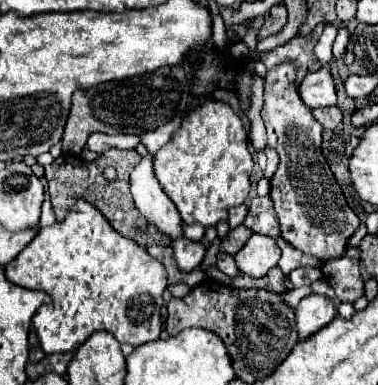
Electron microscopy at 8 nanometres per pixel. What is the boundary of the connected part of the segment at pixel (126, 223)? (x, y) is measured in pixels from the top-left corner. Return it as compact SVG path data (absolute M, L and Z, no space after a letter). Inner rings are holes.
M110 149L104 155L96 157L90 163L76 163L76 159L72 155L62 153L58 159L54 159L52 165L46 167L46 179L48 179L48 193L50 193L50 201L56 213L56 221L64 219L68 215L68 211L72 209L72 205L76 203L76 199L86 199L88 203L92 203L96 209L100 209L104 213L104 217L110 221L110 225L124 237L134 239L138 245L142 247L150 247L150 245L170 245L168 237L162 237L162 233L148 223L140 211L136 209L134 201L132 201L132 193L130 193L130 173L132 169L142 161L142 157L132 149L132 151L120 151L120 149ZM106 167L114 167L118 171L114 181L108 181L104 177L104 169Z

